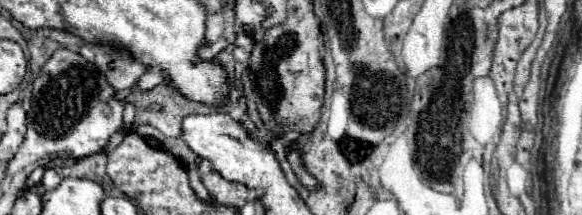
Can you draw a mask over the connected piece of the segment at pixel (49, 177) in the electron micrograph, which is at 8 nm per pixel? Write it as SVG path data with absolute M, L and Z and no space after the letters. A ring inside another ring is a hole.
M45 169L45 173L43 173L43 177L41 177L41 181L39 181L47 191L51 191L51 189L55 189L59 183L61 183L61 177L57 175L57 171L55 169Z

